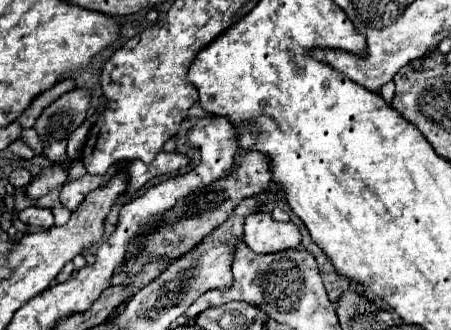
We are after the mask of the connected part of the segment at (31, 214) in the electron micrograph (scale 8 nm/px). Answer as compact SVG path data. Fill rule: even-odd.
M25 208L19 212L19 220L29 226L53 226L53 214L49 208Z

